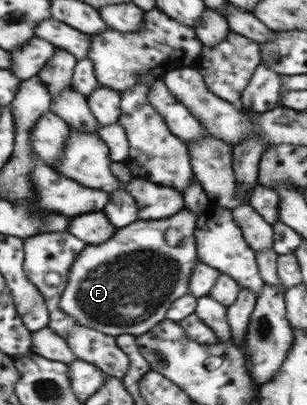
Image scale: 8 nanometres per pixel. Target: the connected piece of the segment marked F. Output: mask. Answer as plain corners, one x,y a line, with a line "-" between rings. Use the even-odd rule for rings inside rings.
186,206
184,210
168,219
142,220
139,218
136,222
132,222
130,226
120,228
120,232
116,232
116,236
112,236
112,240
108,240
106,244
84,248
82,254
78,256
78,259
76,259
69,272
68,282
65,291
63,292
63,296
60,299
59,307
63,309
65,313
73,316
73,319
76,319
81,325
88,325
90,328
95,328
97,331
108,333
110,336
115,337
120,336
121,334
132,334
134,336
143,335
145,332
150,331
152,327
158,326
158,324
166,318
167,312
171,308
171,304
174,303
177,298
190,292
190,278
192,274
194,274
195,268
201,263
201,258
199,257
199,246
196,239
198,220
199,214
196,211
191,211
-
176,230
184,236
182,240
176,240

